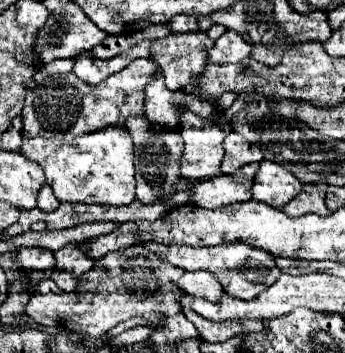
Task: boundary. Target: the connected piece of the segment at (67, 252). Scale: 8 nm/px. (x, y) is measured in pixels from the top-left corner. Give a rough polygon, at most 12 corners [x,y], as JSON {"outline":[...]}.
{"outline":[[76,244],[54,252],[58,270],[76,274],[94,268],[94,260]]}

